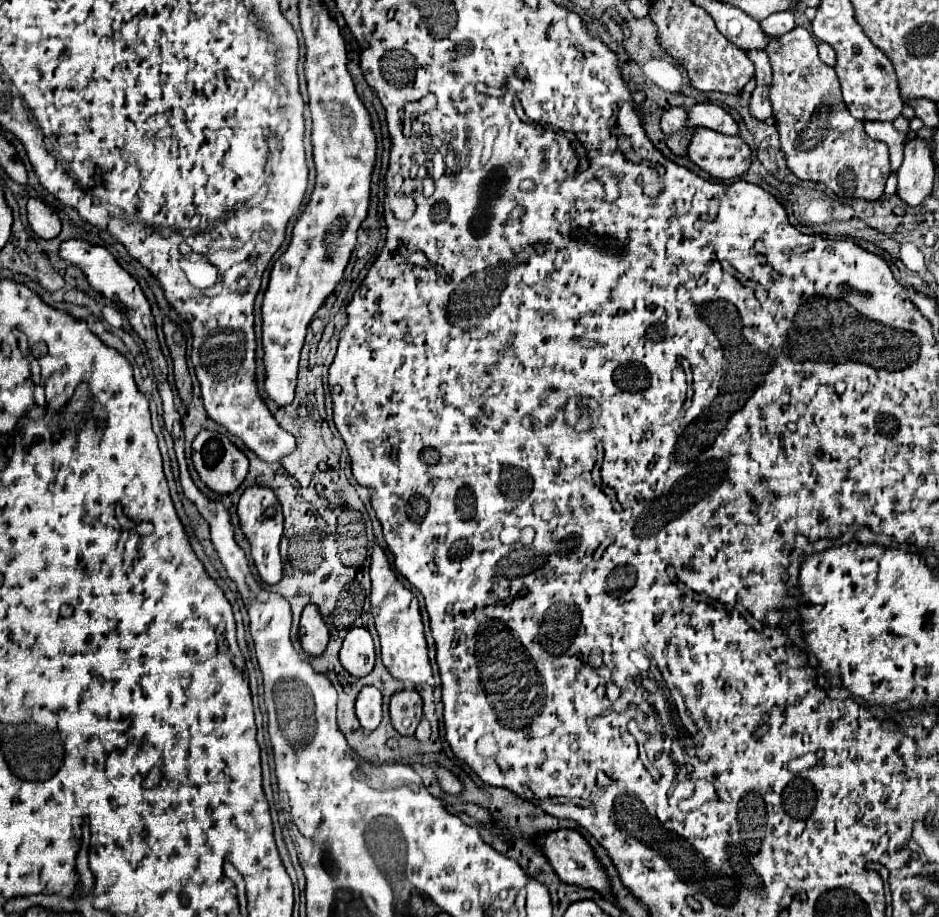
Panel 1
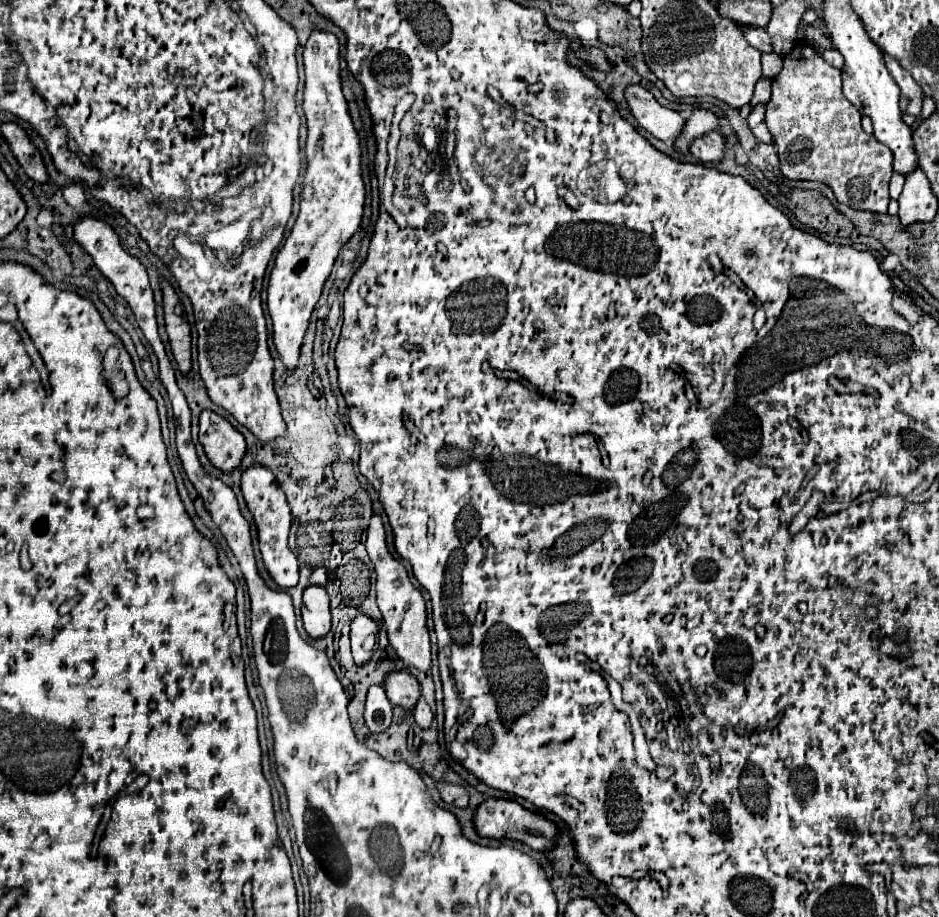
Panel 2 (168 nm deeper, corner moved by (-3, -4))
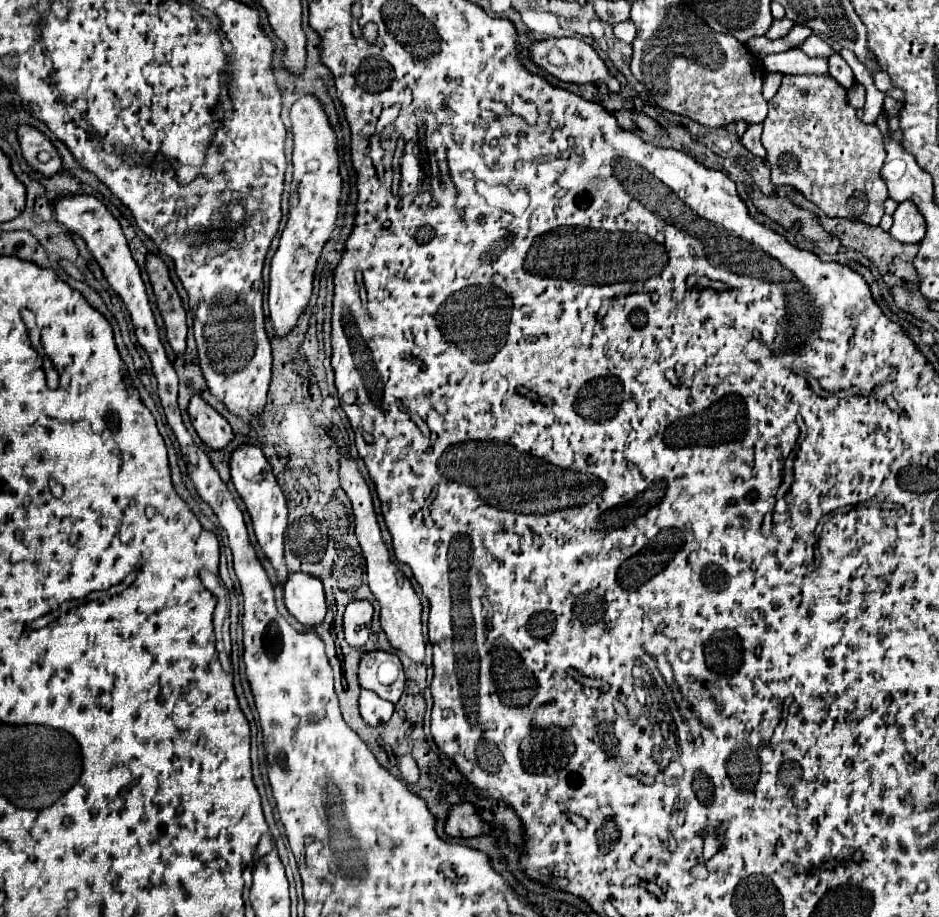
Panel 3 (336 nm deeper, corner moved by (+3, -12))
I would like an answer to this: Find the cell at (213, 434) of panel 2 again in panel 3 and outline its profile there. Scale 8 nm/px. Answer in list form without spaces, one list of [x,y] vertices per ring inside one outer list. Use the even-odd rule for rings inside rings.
[[[194,396],[190,400],[188,414],[190,414],[196,434],[212,450],[222,450],[224,446],[232,442],[234,434],[232,434],[230,424],[212,406],[208,406],[200,396]]]

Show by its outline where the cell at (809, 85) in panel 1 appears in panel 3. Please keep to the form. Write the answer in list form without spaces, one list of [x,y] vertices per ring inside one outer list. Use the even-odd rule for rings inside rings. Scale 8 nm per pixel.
[[[784,76],[778,92],[772,100],[768,100],[762,146],[766,148],[766,162],[772,170],[772,184],[796,188],[830,218],[850,218],[878,226],[884,216],[884,202],[888,198],[886,184],[880,178],[886,150],[882,146],[878,128],[856,118],[856,110],[848,104],[846,94],[848,92],[832,76]]]

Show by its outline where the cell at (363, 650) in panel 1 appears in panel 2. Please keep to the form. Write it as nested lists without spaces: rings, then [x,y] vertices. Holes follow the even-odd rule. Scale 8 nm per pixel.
[[[366,612],[354,616],[350,628],[350,640],[352,640],[352,656],[356,658],[356,664],[366,664],[372,652],[376,650],[376,642],[378,642],[378,626]]]

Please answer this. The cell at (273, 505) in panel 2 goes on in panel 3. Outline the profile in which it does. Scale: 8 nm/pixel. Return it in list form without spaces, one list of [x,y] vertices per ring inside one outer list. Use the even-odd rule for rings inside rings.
[[[240,446],[232,454],[230,472],[232,472],[232,482],[236,486],[236,492],[240,494],[240,498],[244,500],[244,504],[250,512],[256,540],[258,540],[260,548],[264,550],[266,558],[272,562],[278,584],[284,586],[286,572],[288,572],[286,562],[284,562],[284,532],[286,532],[288,508],[286,508],[286,498],[282,494],[282,488],[278,486],[278,482],[272,474],[272,466],[268,464],[266,456],[262,454],[262,450],[258,446]]]

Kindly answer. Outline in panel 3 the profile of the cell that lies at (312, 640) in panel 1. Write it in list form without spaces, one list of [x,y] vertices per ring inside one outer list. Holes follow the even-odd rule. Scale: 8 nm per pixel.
[[[290,572],[284,584],[284,604],[300,624],[314,628],[326,616],[322,582],[310,574]]]

